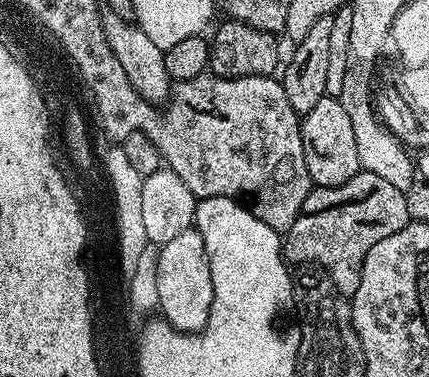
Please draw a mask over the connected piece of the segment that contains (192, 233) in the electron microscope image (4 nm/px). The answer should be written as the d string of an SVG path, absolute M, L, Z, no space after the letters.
M190 227L172 242L161 245L156 262L156 294L161 319L167 320L179 330L201 330L210 316L214 291L210 259L204 246L204 238L195 227Z

